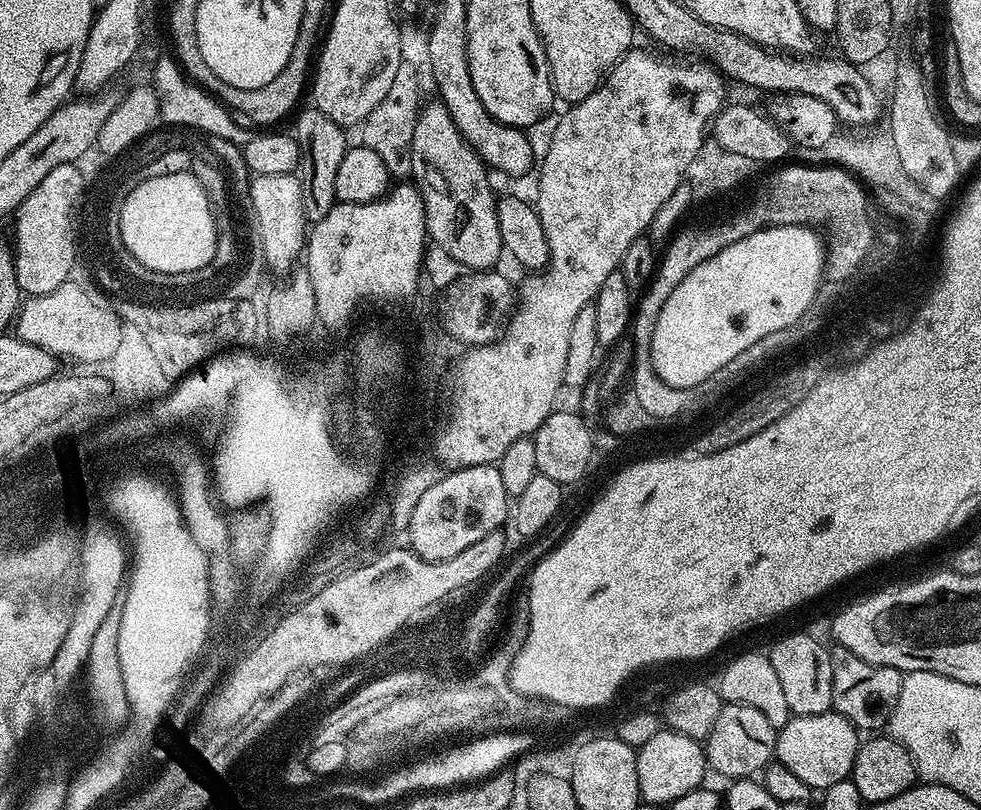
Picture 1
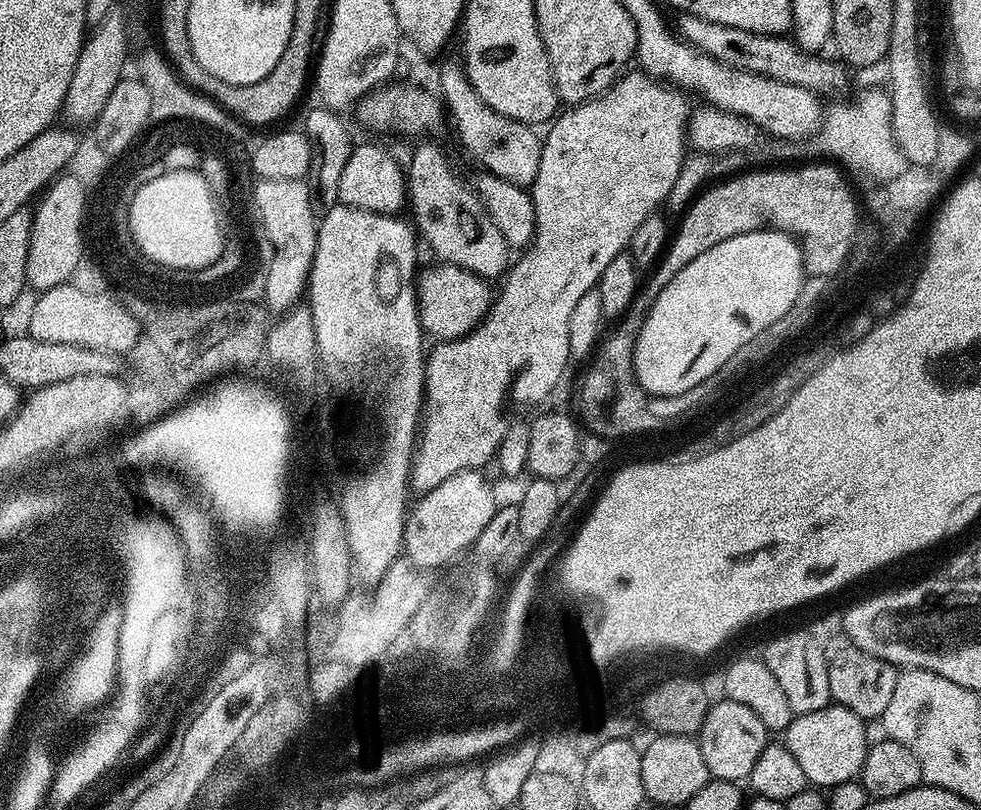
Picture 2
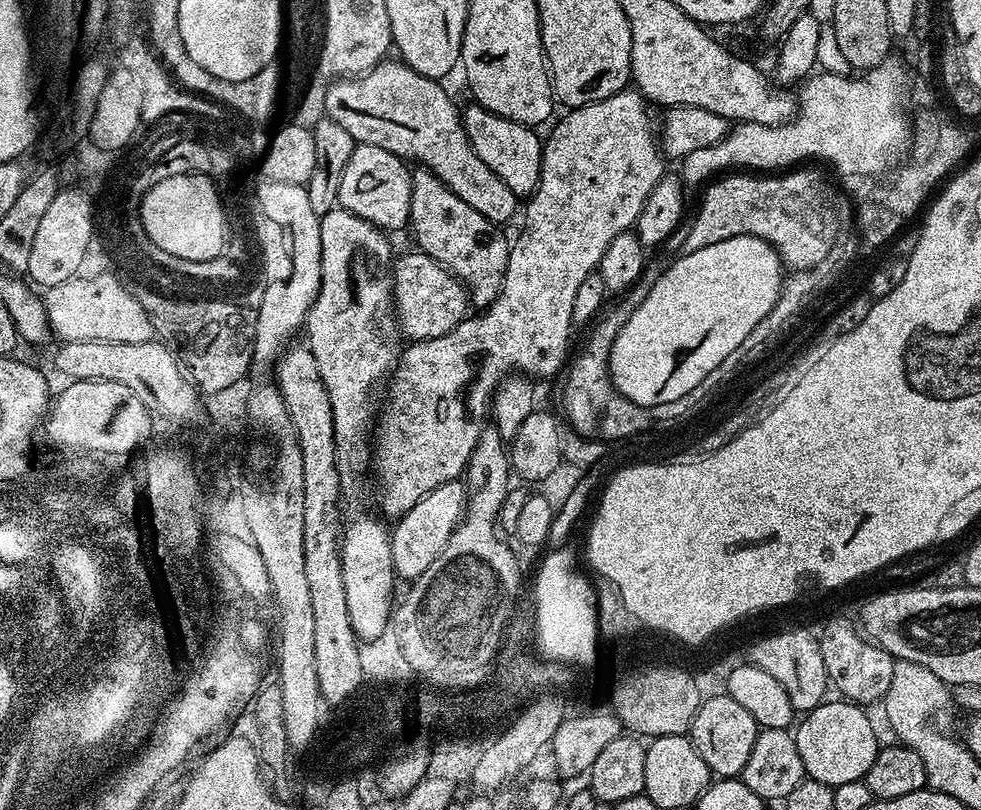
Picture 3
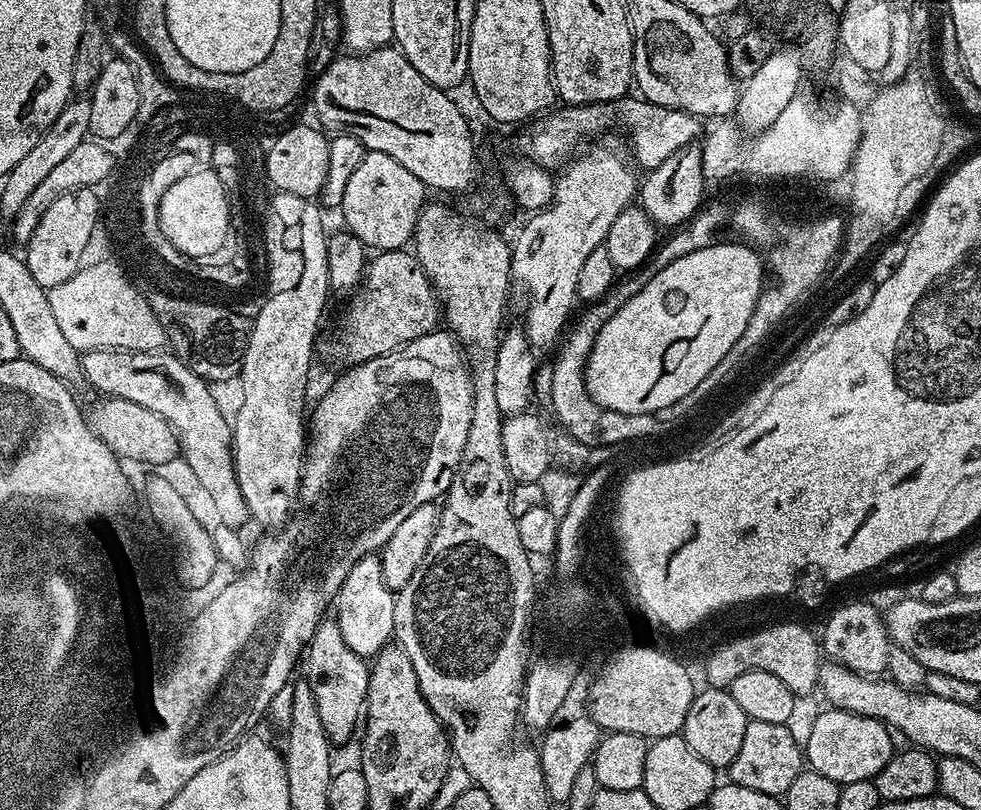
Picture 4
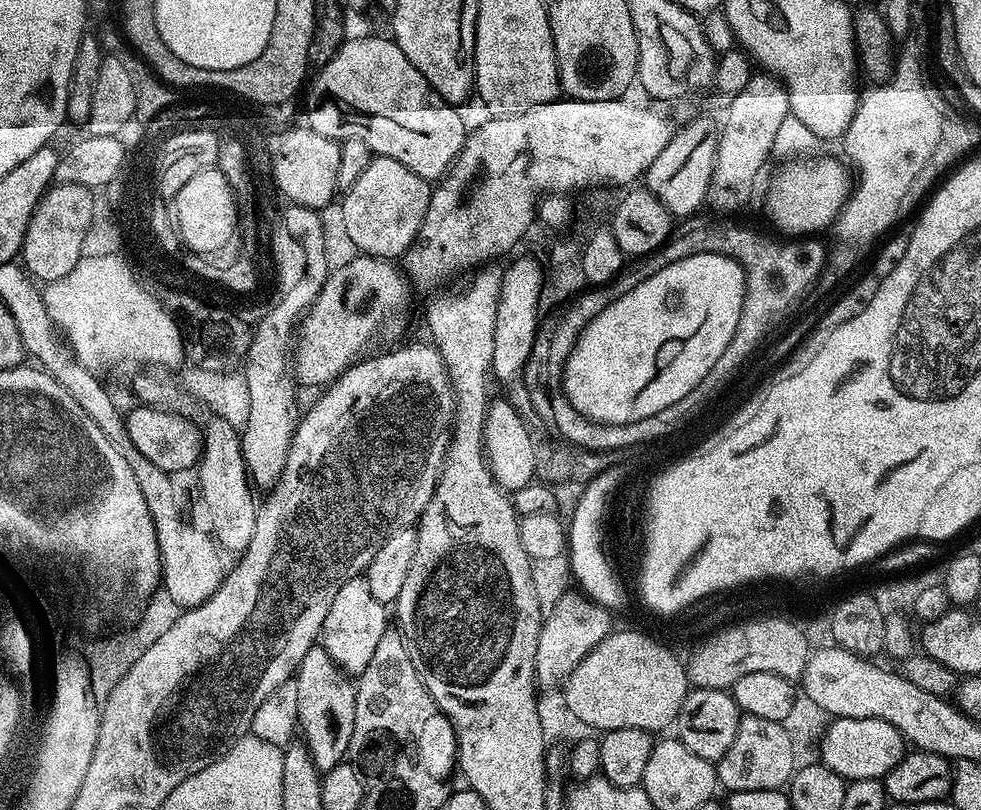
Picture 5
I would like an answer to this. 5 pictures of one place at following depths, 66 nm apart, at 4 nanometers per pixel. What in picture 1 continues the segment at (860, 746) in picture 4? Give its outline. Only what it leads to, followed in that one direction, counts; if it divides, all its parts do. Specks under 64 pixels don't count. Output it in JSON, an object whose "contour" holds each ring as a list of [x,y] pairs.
{"contour":[[[826,711],[813,716],[793,716],[788,725],[779,729],[776,737],[775,759],[790,770],[806,786],[823,790],[852,775],[854,758],[862,743],[861,733],[842,714]]]}

